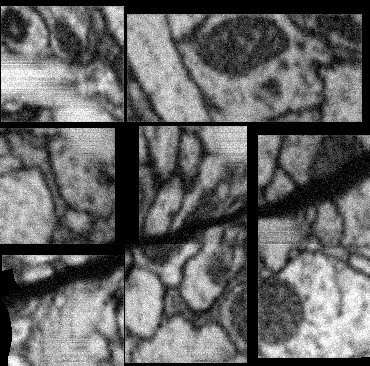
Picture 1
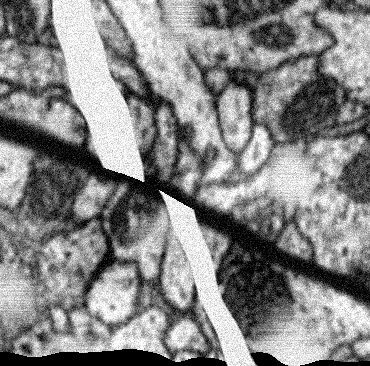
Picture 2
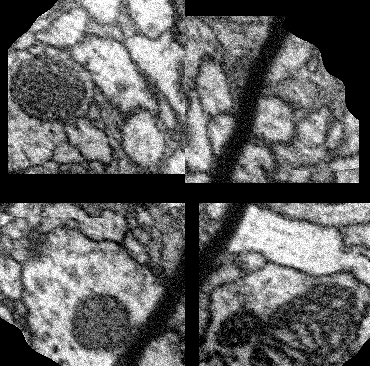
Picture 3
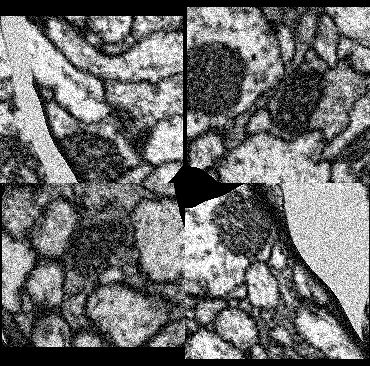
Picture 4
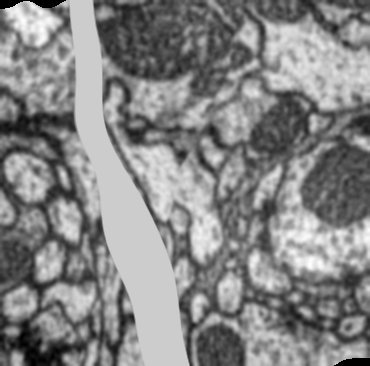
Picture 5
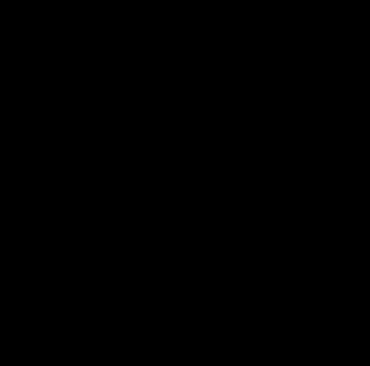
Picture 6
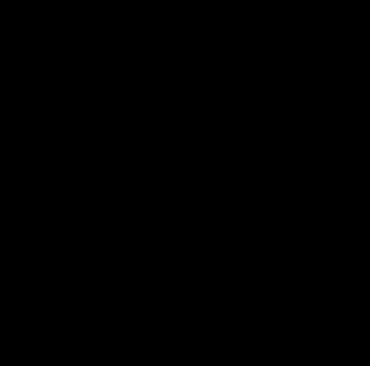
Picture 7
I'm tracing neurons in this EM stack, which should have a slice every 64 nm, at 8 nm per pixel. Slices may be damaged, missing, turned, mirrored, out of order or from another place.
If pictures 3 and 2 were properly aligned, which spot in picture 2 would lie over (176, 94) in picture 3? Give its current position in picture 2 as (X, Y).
(154, 216)

